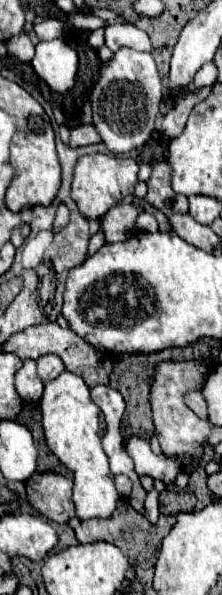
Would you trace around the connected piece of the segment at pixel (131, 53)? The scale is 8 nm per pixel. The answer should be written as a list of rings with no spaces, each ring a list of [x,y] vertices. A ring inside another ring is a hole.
[[[121,47],[101,69],[101,77],[91,93],[93,127],[101,135],[105,147],[111,153],[129,153],[141,147],[155,129],[155,119],[161,113],[163,83],[157,73],[151,53],[141,53],[129,47]]]

